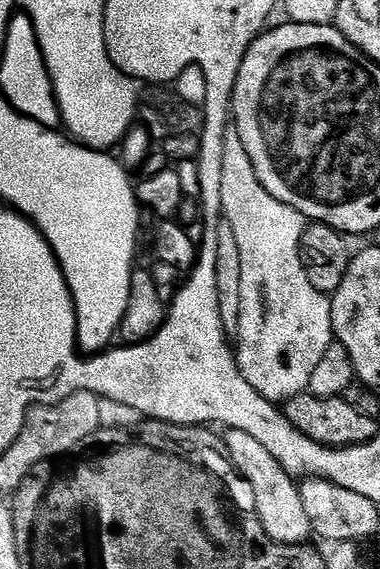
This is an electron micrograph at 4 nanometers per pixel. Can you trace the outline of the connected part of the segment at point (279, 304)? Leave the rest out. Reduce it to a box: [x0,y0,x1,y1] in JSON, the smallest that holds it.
[220,151,334,402]

